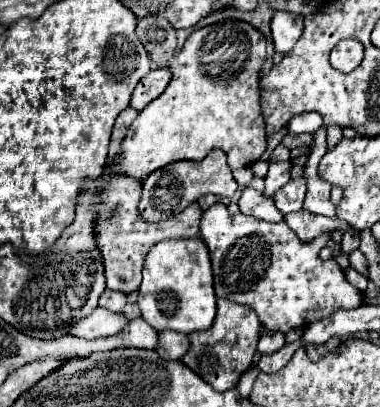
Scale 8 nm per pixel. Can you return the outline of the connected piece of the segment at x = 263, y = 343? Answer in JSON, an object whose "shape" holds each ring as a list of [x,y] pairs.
{"shape":[[[265,332],[265,336],[261,334],[261,340],[259,340],[257,350],[259,350],[261,354],[273,354],[273,352],[277,352],[283,344],[285,344],[285,334]]]}

